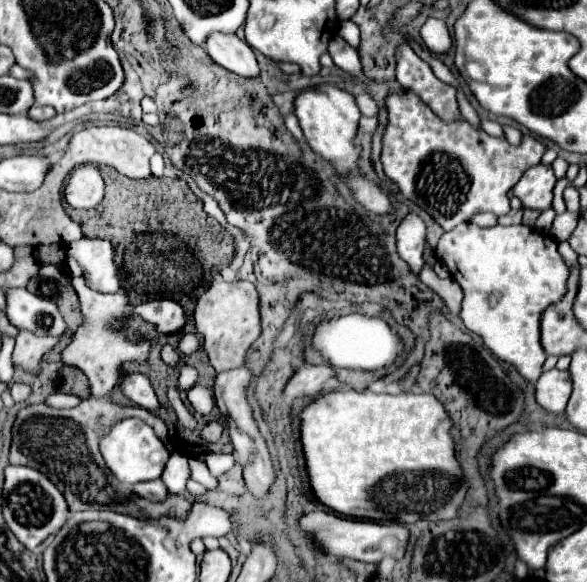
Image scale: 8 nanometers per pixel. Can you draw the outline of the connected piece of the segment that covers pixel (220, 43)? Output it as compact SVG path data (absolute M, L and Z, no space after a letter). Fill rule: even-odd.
M212 33L206 39L204 49L218 65L240 77L256 77L260 73L252 47L236 35Z

